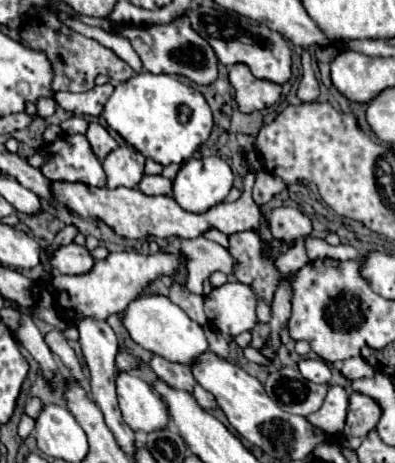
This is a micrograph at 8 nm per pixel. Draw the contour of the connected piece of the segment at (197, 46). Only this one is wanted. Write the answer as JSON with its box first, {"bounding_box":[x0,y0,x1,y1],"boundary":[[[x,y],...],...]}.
{"bounding_box":[121,16,217,84],"boundary":[[[181,16],[173,20],[171,24],[155,26],[125,26],[121,30],[121,36],[127,36],[135,52],[139,54],[143,66],[153,74],[175,74],[185,76],[191,82],[197,84],[211,84],[217,78],[217,56],[213,54],[213,48],[191,28],[189,16]]]}

